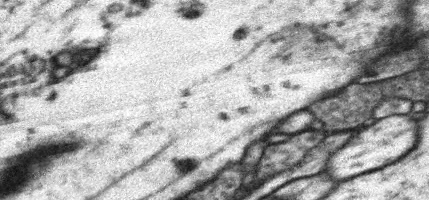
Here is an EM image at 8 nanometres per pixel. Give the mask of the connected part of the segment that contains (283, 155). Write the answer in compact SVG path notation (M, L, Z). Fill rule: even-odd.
M301 131L301 133L291 135L283 143L267 145L263 151L263 157L257 163L255 180L267 179L277 171L289 169L293 163L299 163L299 159L305 155L305 151L315 147L323 137L325 137L323 131Z

